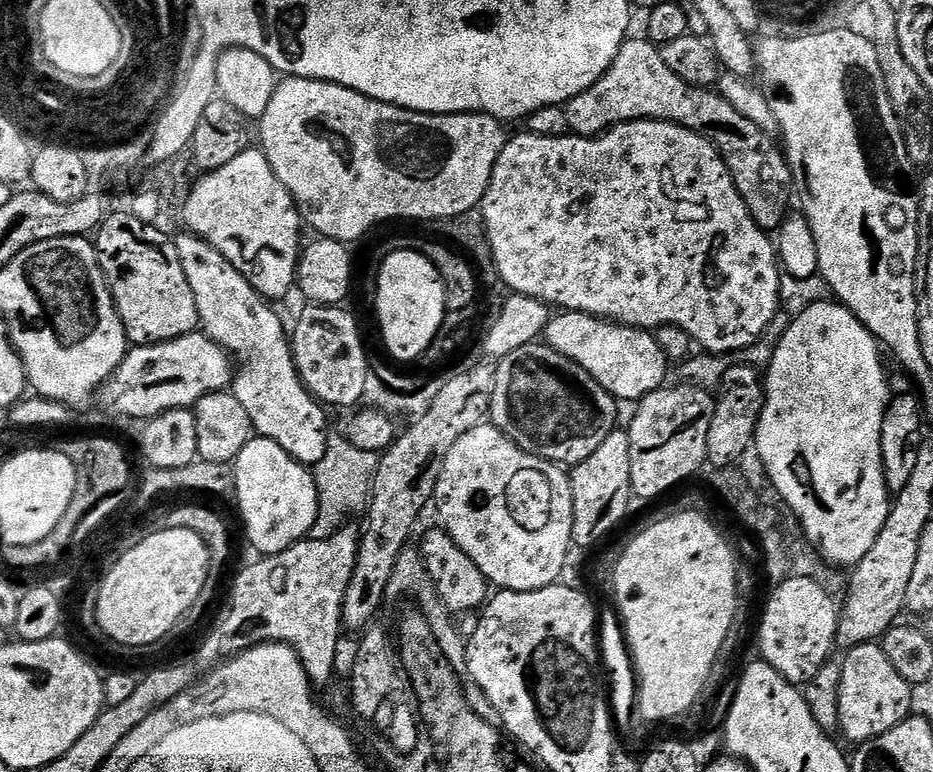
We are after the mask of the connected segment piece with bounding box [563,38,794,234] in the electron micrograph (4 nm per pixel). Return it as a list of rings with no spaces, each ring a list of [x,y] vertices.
[[[647,38],[625,40],[614,62],[610,62],[610,70],[563,107],[569,133],[578,136],[600,136],[614,125],[631,120],[665,120],[700,132],[720,151],[734,178],[734,186],[738,186],[738,194],[742,194],[760,228],[769,234],[775,233],[790,215],[788,203],[792,200],[794,177],[781,145],[738,114],[716,90],[695,88],[690,82],[682,82],[682,78],[662,62],[659,47]]]

